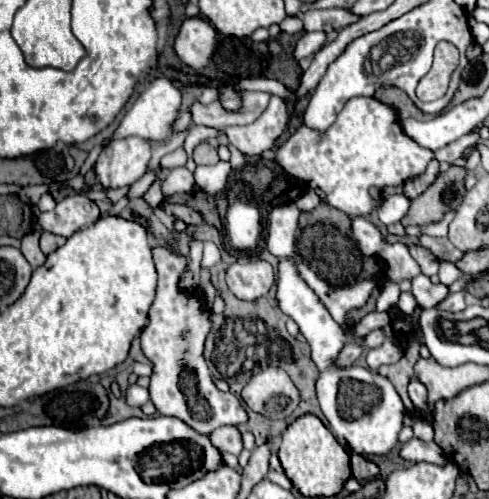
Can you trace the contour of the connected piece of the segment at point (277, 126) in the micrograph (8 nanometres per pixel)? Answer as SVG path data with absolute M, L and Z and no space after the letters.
M272 96L266 112L262 112L262 116L256 122L248 126L228 126L226 128L228 142L234 144L242 154L259 156L261 144L262 148L272 148L274 138L280 138L286 129L289 117L286 109L285 100L282 100L280 96Z

